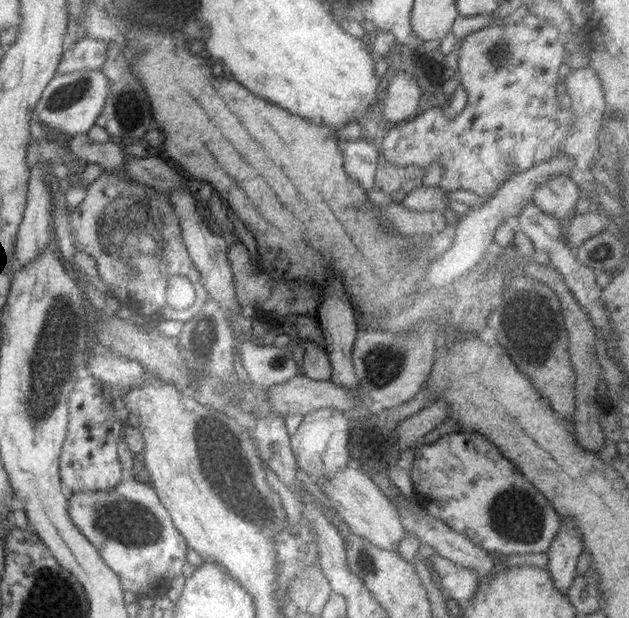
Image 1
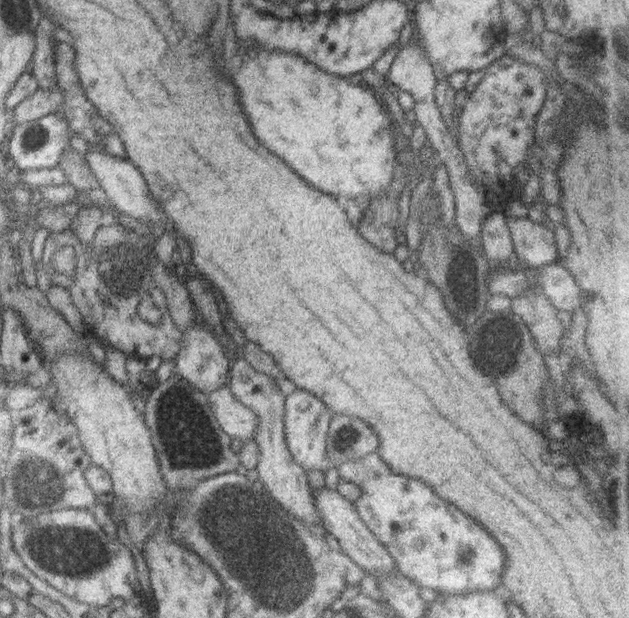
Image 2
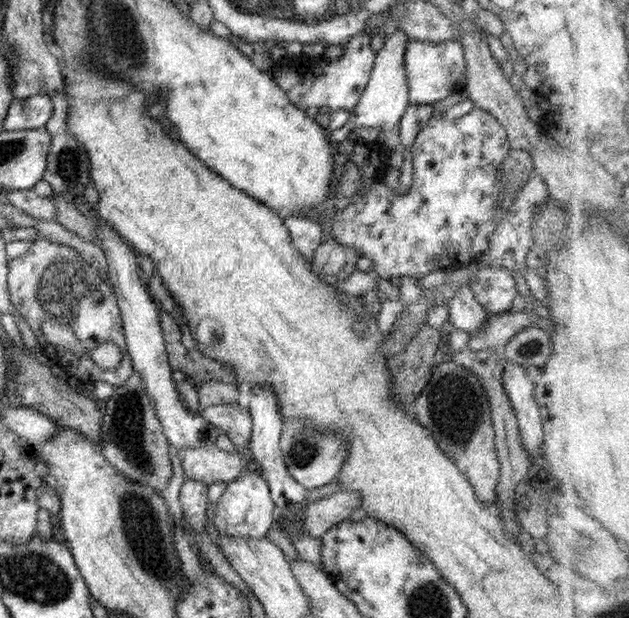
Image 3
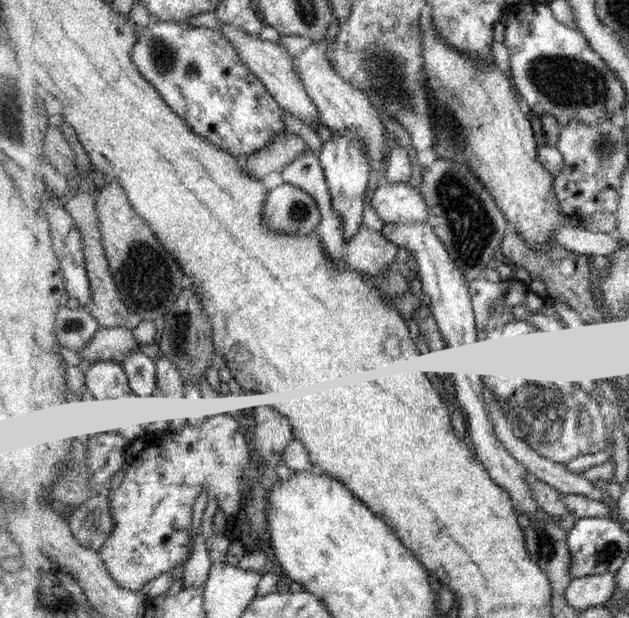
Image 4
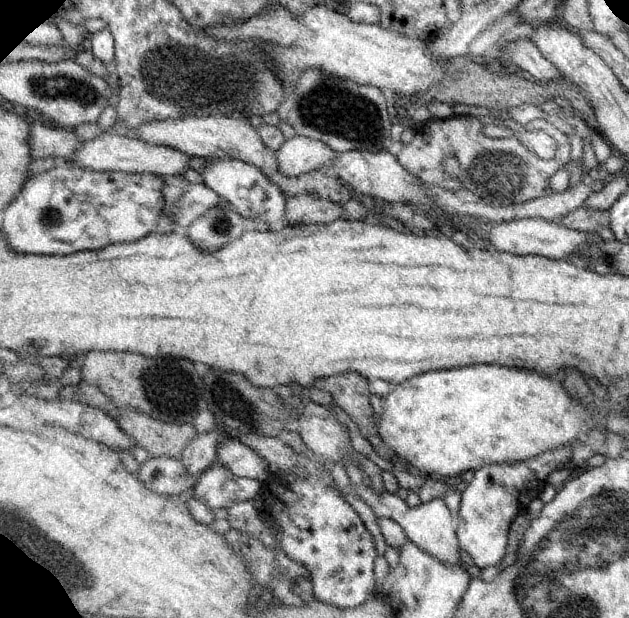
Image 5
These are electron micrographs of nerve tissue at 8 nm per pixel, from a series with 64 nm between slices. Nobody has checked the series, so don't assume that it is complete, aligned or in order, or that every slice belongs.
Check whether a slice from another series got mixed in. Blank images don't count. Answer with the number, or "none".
none

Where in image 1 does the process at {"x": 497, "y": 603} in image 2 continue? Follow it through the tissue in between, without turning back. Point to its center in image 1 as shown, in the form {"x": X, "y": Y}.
{"x": 520, "y": 615}

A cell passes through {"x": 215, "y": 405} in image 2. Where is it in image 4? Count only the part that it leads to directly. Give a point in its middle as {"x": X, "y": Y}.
{"x": 395, "y": 201}

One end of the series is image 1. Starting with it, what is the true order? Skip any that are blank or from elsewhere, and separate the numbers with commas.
1, 3, 4, 5, 2

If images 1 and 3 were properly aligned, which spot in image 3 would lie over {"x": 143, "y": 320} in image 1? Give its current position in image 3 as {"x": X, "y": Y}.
{"x": 72, "y": 380}

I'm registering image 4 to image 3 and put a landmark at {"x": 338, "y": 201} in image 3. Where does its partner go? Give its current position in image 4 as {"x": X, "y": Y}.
{"x": 268, "y": 493}

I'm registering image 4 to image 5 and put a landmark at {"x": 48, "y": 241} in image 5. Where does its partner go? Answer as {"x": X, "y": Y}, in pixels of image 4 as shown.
{"x": 170, "y": 83}

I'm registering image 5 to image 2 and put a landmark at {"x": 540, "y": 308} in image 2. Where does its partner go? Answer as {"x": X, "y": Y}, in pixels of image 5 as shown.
{"x": 171, "y": 447}

